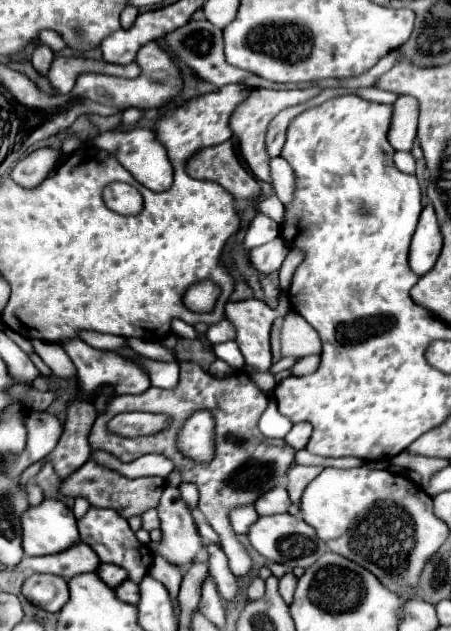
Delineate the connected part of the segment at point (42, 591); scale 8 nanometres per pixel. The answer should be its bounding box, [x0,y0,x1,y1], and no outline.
[23,574,69,612]

